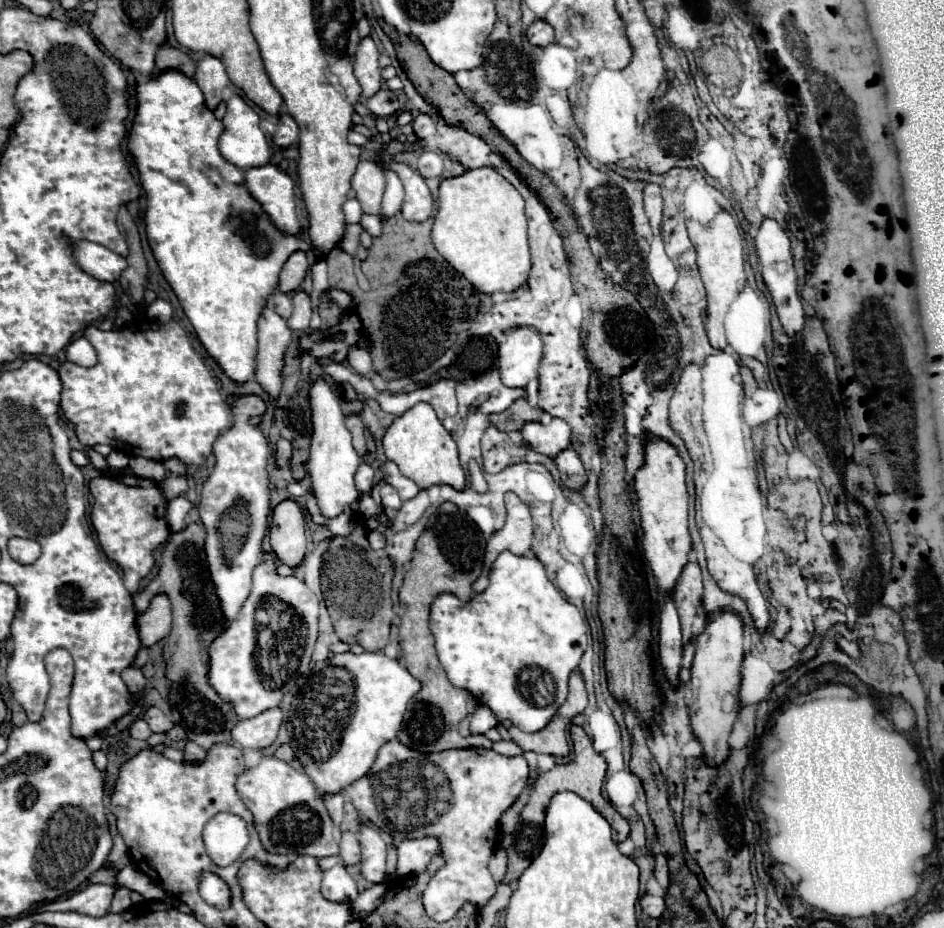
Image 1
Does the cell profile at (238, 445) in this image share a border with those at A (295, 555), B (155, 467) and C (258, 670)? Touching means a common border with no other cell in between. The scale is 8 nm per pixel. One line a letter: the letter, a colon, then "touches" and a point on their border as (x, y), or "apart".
A: touches (269, 522)
B: apart
C: touches (250, 589)

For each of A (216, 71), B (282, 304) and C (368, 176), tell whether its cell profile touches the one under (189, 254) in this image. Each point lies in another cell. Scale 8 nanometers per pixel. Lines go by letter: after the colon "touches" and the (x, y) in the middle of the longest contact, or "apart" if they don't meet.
A: touches (202, 94)
B: touches (272, 295)
C: apart

